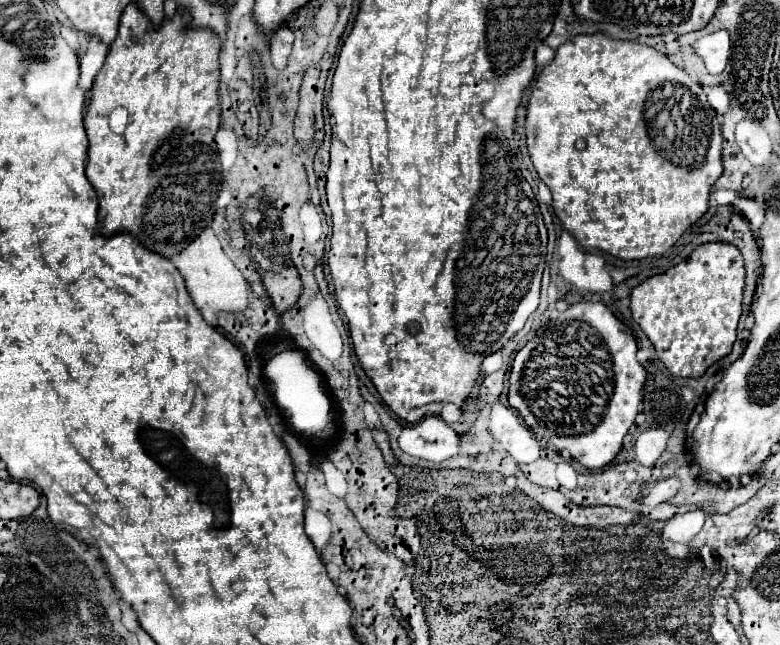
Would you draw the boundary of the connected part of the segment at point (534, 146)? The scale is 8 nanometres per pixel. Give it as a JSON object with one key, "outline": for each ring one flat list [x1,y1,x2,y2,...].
{"outline":[[595,33,595,35,577,35,565,41,563,45,559,45,555,59,537,75,533,83,525,117,527,117,525,133,527,133,529,155,539,179,549,187,553,195,555,215,561,219,563,227,579,241,581,247,601,249,619,259,643,259,643,257,663,255,669,247,673,247,677,239,707,211,709,191,723,173,721,127,701,85,695,83,691,77,687,77,679,67,675,67,667,59,667,55,637,41,621,41,605,33]]}

